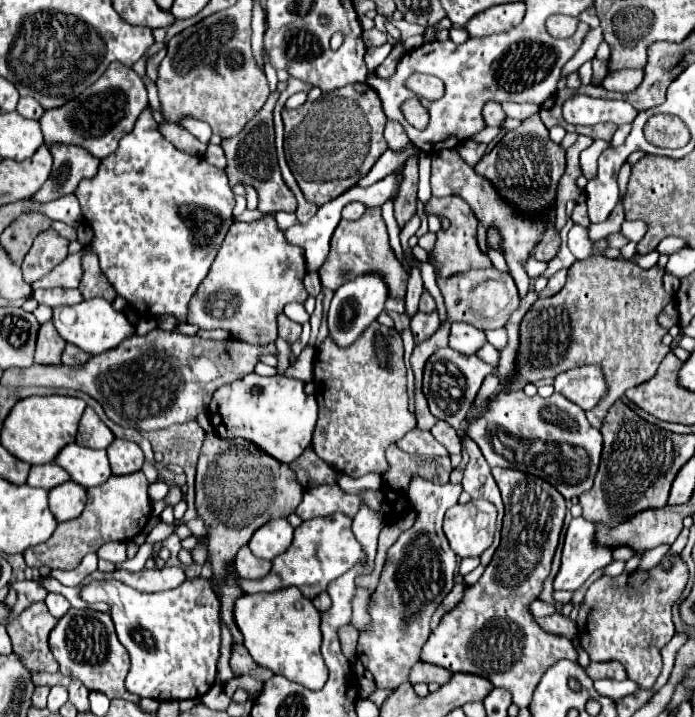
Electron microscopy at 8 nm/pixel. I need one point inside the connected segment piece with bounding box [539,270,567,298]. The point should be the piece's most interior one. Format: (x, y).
(556, 282)

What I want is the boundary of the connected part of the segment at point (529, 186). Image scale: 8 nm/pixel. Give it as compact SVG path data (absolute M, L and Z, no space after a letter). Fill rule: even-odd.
M533 114L525 118L517 130L503 134L503 138L481 158L475 170L489 178L509 202L521 202L521 206L545 206L545 202L553 202L557 182L565 172L565 150L559 144L553 148L549 130L539 114Z

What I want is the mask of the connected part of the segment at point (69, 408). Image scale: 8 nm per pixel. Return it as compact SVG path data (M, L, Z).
M29 396L17 402L9 412L1 432L1 444L7 452L27 464L49 464L57 458L63 446L75 442L85 406L87 404L81 398L71 396Z

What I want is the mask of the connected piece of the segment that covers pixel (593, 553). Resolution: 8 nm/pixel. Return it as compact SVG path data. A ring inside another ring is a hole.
M583 516L571 520L565 534L563 560L555 578L555 590L577 590L593 572L613 562L611 550L597 542L595 532L595 522L589 522Z

